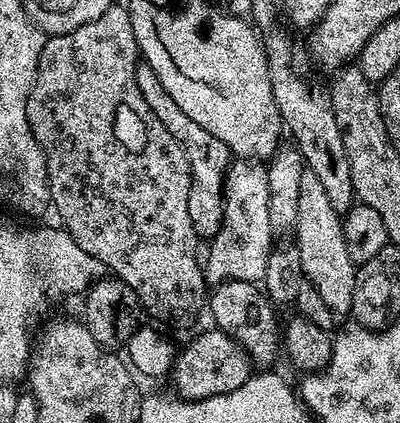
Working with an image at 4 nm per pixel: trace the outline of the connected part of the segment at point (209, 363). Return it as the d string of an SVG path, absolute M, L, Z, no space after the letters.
M211 329L204 331L197 339L192 339L183 348L179 348L176 360L172 363L170 380L176 388L179 398L205 399L222 393L234 393L234 389L242 389L246 381L254 374L252 358L225 331Z

